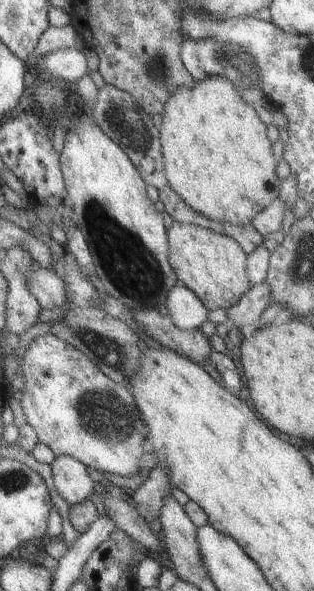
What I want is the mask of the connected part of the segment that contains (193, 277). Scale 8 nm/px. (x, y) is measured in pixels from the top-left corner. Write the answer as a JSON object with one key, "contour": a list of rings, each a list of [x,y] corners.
{"contour":[[[174,222],[167,229],[167,243],[168,261],[177,281],[193,291],[209,311],[229,309],[253,287],[247,275],[248,254],[228,235],[198,225]]]}

